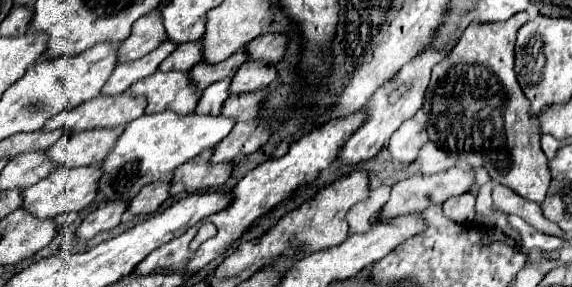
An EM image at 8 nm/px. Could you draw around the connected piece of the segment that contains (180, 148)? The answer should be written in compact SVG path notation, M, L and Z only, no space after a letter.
M170 110L158 114L144 114L130 122L114 148L108 152L104 162L100 164L102 176L98 180L96 208L112 202L112 186L114 186L114 202L116 200L132 200L142 186L152 184L168 174L172 174L178 166L198 156L202 150L214 148L228 130L232 130L232 118L224 116L200 116L200 114L174 114Z

